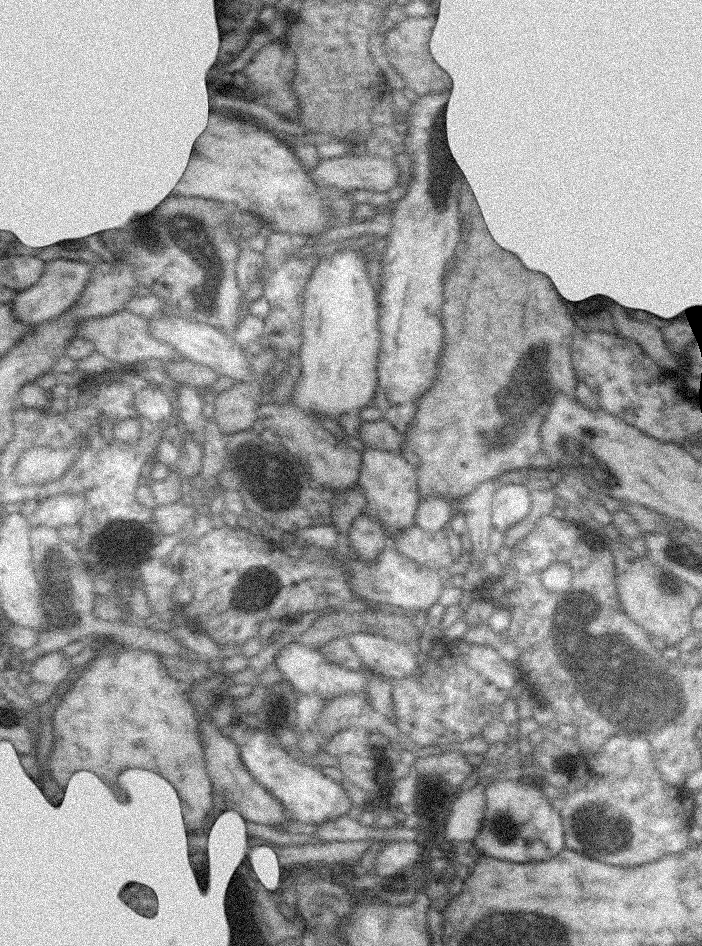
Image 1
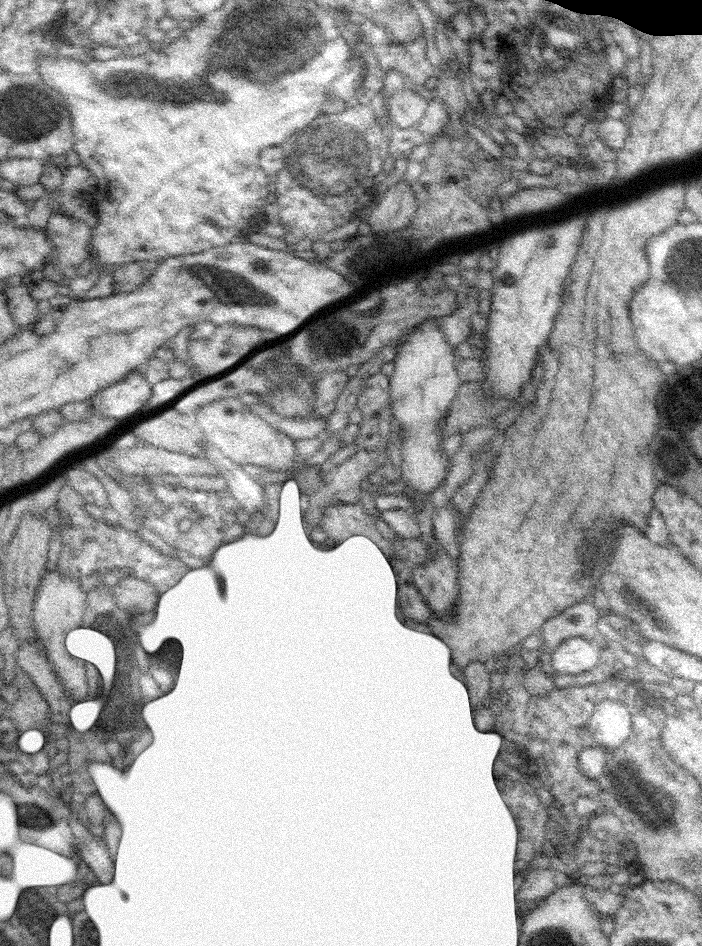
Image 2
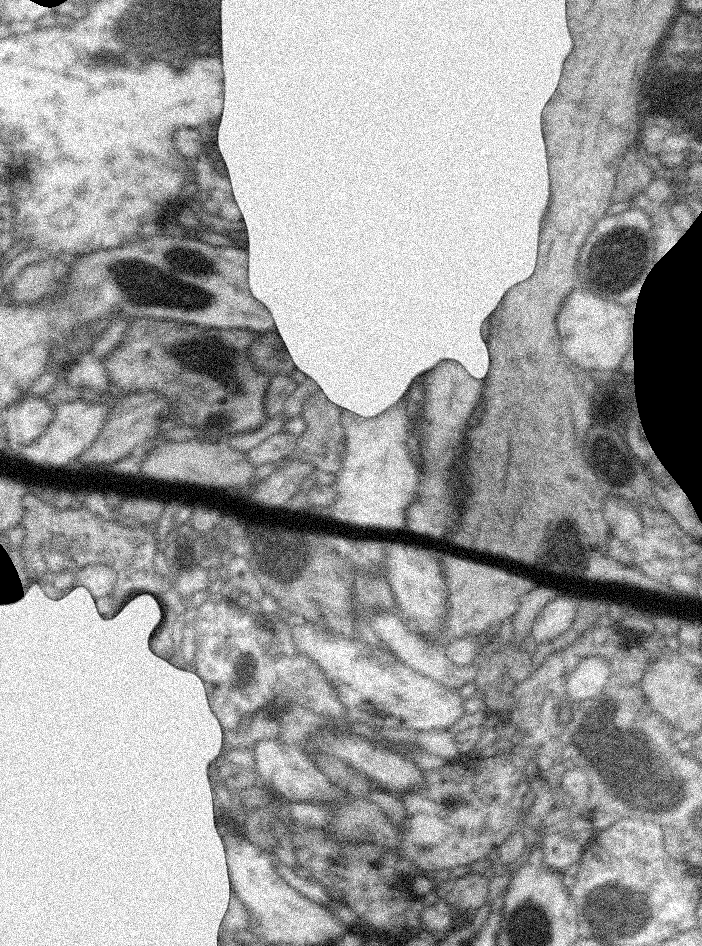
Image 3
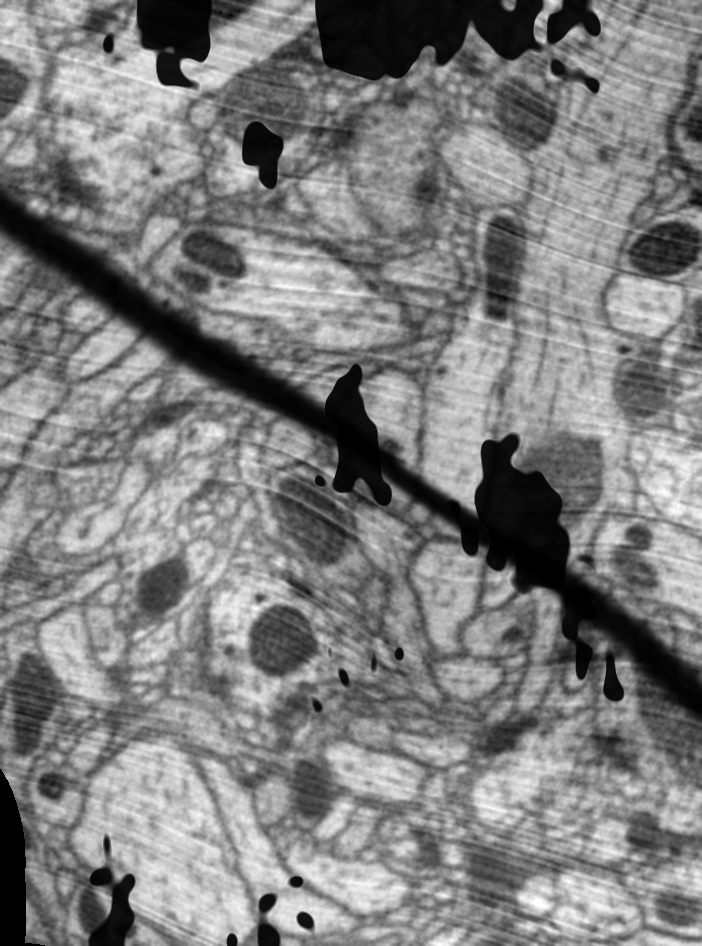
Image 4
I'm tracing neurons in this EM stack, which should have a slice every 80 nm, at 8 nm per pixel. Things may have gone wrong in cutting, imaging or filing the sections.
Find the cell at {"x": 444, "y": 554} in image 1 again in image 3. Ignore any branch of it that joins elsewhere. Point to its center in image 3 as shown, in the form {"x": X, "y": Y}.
{"x": 429, "y": 662}

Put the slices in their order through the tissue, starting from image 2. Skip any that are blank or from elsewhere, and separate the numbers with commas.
2, 3, 1, 4

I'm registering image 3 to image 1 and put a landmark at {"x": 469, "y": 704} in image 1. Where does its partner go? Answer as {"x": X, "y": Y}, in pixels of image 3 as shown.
{"x": 493, "y": 820}

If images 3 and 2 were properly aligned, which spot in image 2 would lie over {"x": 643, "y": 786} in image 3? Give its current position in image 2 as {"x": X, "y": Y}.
{"x": 685, "y": 850}

